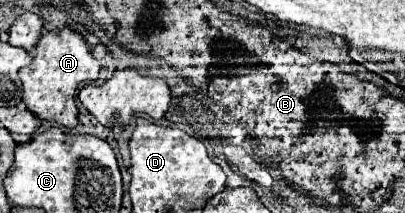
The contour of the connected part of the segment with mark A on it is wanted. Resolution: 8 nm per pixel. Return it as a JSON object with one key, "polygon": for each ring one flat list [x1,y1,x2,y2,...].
{"polygon":[[62,28,44,34,38,46,30,54,32,54,32,64,20,70,20,80,24,86,22,102,36,118,52,120,66,128,74,128,78,124,78,108,74,102,76,90,80,84,98,80,100,72,100,66,92,58,88,44,78,32]]}

